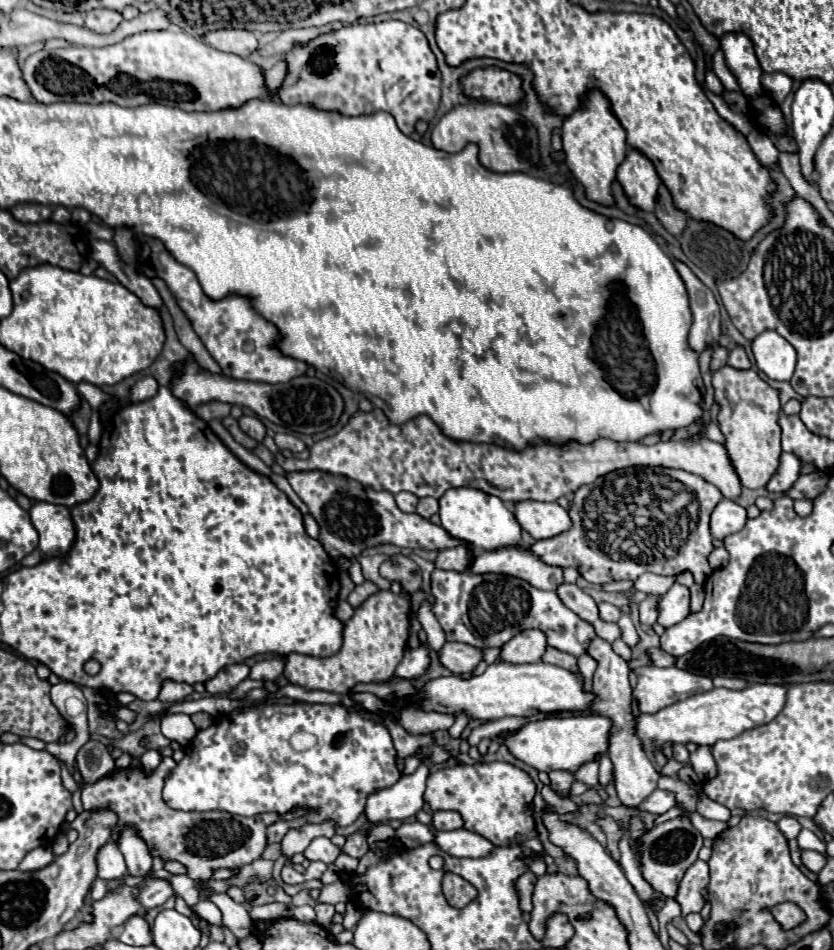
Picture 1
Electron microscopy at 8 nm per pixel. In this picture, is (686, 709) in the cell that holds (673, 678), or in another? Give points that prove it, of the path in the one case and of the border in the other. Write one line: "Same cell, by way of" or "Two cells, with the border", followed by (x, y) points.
Two cells, with the border (642, 713), (654, 714), (671, 704), (676, 704), (681, 700), (695, 696), (695, 694), (709, 692), (714, 687)

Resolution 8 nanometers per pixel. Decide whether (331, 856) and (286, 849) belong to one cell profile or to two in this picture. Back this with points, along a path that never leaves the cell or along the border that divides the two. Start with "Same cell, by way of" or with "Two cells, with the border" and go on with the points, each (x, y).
Two cells, with the border (303, 853), (307, 849), (307, 846), (309, 846), (309, 844), (311, 843), (311, 840), (314, 840), (319, 836), (326, 836), (327, 838), (331, 839)

